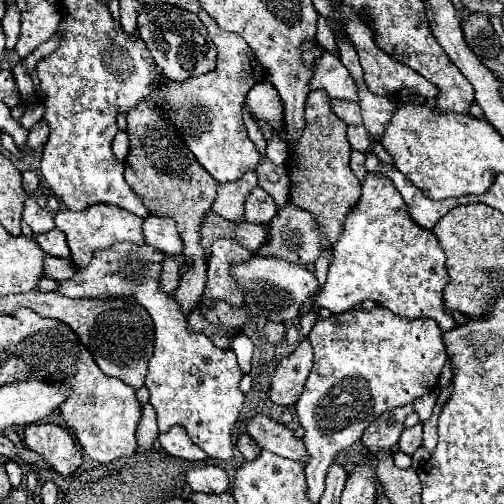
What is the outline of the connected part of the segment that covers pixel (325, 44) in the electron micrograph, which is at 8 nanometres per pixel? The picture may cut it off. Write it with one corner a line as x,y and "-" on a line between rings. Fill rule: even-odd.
322,16
318,18
316,42
318,42
324,50
328,50
328,52
332,52
332,54
336,54
336,56
338,56
338,48
336,48
336,42
334,42
334,32
332,32
332,28
330,28
328,20
326,20
326,18
322,18

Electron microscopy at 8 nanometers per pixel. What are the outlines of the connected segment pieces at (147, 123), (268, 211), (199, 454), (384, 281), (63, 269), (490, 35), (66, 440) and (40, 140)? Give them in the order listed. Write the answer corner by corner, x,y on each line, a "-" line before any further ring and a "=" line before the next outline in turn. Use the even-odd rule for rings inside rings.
140,102
132,112
126,114
128,136
130,136
130,152
126,156
126,182
132,190
142,196
146,208
154,216
170,216
176,220
180,238
184,240
184,256
188,258
188,272
182,276
178,290
174,292
174,300
180,304
184,318
200,304
202,290
206,284
206,252
200,248
200,232
198,226
206,212
210,210
218,182
196,162
194,154
188,146
176,136
174,128
166,124
158,108
150,102
=
256,186
244,204
244,220
254,224
268,224
276,214
276,202
260,186
=
174,426
170,428
166,434
158,434
158,442
162,444
162,448
166,452
170,452
170,456
178,456
182,460
190,460
190,462
198,462
198,460
206,460
208,456
190,440
190,436
186,434
186,430
182,426
=
370,172
364,178
362,196
354,204
354,208
346,214
346,220
342,224
342,234
334,242
332,252
334,252
334,262
328,268
328,278
324,288
316,296
316,304
320,308
328,308
332,314
342,314
352,310
362,300
372,300
404,318
430,316
438,322
442,330
450,330
456,326
454,318
444,310
444,300
442,300
442,292
448,282
448,272
444,264
446,256
442,252
442,246
438,246
438,238
434,236
432,230
422,230
418,224
414,224
394,182
382,176
380,172
=
46,254
46,262
44,262
44,276
52,278
52,280
68,280
74,274
76,266
72,264
70,258
56,258
=
474,12
462,22
462,30
466,36
466,44
480,58
496,58
500,54
498,36
490,24
490,16
482,16
482,12
=
32,424
24,430
24,446
52,464
60,476
70,476
82,462
82,452
76,448
68,430
58,424
=
42,120
38,124
34,124
34,128
28,134
28,144
32,148
40,148
44,142
48,140
48,124

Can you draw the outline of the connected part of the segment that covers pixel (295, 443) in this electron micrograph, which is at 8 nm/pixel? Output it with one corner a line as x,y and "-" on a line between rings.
266,416
252,418
248,424
248,434
262,450
296,460
300,464
306,464
310,456
300,438
296,438
284,424
278,424

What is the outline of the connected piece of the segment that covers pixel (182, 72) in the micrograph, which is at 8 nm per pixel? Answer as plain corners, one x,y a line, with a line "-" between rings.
144,4
138,14
138,36
148,44
156,64
172,80
184,80
192,74
204,74
214,68
216,46
200,18
188,10
172,4

